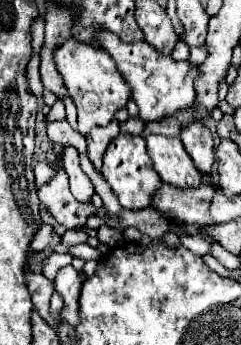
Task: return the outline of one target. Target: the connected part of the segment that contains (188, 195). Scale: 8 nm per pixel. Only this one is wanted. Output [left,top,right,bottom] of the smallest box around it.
[152,183,214,225]

